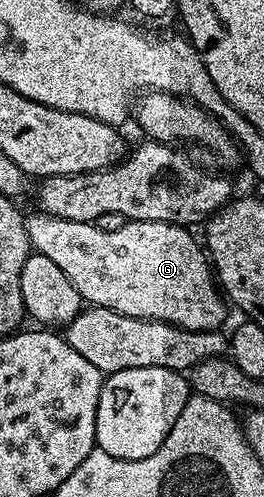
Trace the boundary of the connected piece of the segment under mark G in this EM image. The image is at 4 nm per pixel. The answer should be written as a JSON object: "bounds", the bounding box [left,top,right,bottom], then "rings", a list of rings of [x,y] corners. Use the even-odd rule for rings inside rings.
{"bounds":[24,212,228,331],"rings":[[[42,212],[34,213],[31,216],[29,214],[24,219],[26,234],[30,238],[32,249],[38,254],[47,256],[49,260],[53,261],[53,264],[61,268],[69,276],[70,282],[77,288],[78,294],[88,305],[109,308],[111,311],[120,312],[122,315],[133,316],[134,318],[156,319],[159,322],[171,323],[174,326],[183,327],[191,331],[219,330],[222,327],[223,317],[226,316],[228,307],[225,305],[224,295],[217,285],[217,279],[213,273],[213,267],[207,259],[206,251],[191,236],[192,231],[190,229],[179,225],[169,225],[169,223],[161,221],[131,221],[115,232],[102,232],[102,230],[97,229],[94,223],[65,220],[61,217],[49,217]]]}

